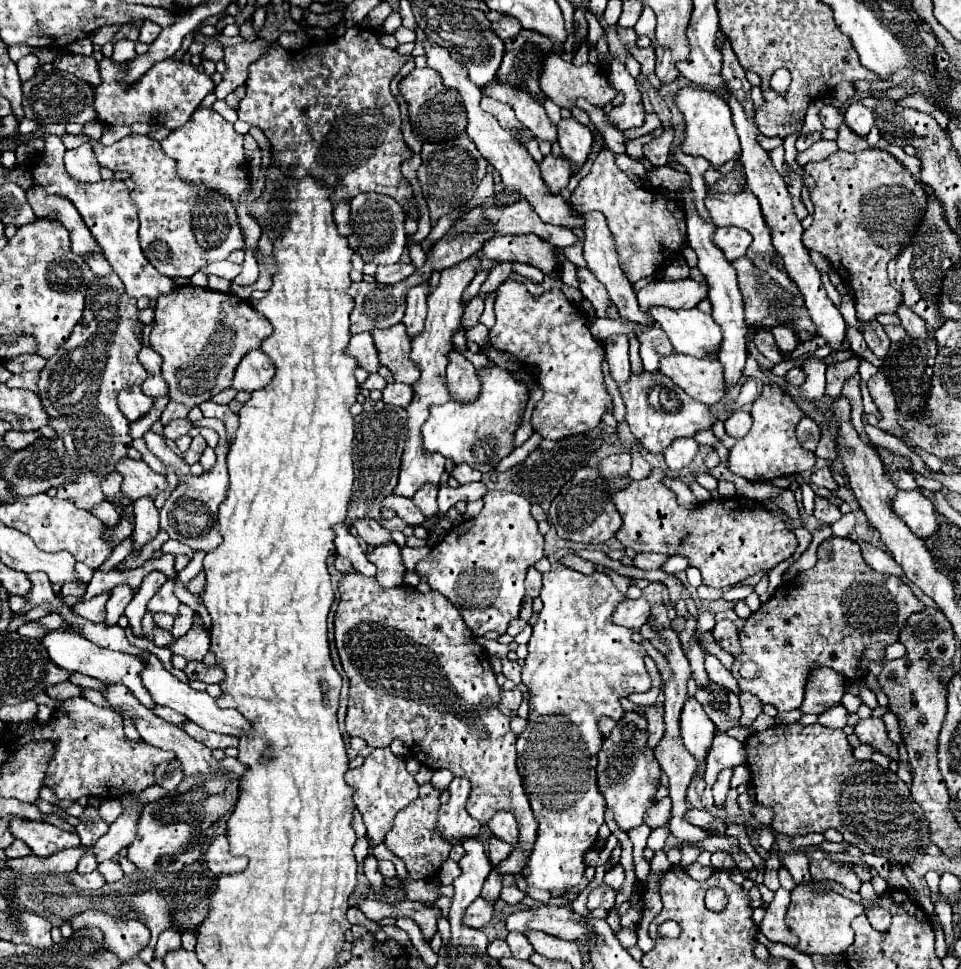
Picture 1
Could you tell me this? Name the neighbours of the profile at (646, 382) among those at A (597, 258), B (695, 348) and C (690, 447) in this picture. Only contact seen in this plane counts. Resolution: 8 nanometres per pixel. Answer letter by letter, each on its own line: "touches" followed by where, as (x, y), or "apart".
A: apart
B: apart
C: touches (674, 440)

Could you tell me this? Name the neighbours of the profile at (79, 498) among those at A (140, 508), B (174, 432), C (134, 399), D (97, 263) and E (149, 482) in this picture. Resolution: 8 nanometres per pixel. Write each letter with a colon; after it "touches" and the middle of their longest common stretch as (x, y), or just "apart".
A: apart
B: apart
C: touches (118, 404)
D: touches (102, 276)
E: touches (118, 460)

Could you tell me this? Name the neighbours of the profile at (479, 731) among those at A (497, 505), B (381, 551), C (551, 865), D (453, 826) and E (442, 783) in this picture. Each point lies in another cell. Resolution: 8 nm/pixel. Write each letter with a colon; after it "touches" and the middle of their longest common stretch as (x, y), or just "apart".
A: touches (456, 609)
B: touches (384, 586)
C: touches (526, 795)
D: touches (467, 799)
E: touches (445, 769)

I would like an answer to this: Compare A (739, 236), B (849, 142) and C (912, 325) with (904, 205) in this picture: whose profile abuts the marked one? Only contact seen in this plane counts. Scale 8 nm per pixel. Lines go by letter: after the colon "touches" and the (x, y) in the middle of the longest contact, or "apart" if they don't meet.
A: apart
B: touches (853, 152)
C: touches (898, 307)

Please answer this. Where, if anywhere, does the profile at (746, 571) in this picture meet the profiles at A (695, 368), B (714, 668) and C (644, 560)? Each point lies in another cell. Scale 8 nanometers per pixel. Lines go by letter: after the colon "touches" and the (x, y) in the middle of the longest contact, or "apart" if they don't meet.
A: apart
B: apart
C: touches (654, 553)

